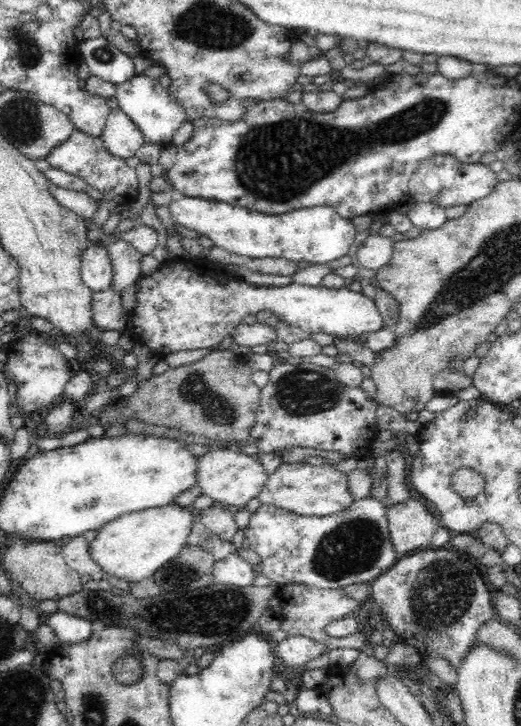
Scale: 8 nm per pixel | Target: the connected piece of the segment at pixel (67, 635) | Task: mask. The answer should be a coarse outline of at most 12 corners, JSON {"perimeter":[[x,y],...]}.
{"perimeter":[[52,613],[45,623],[64,645],[84,643],[91,620]]}

